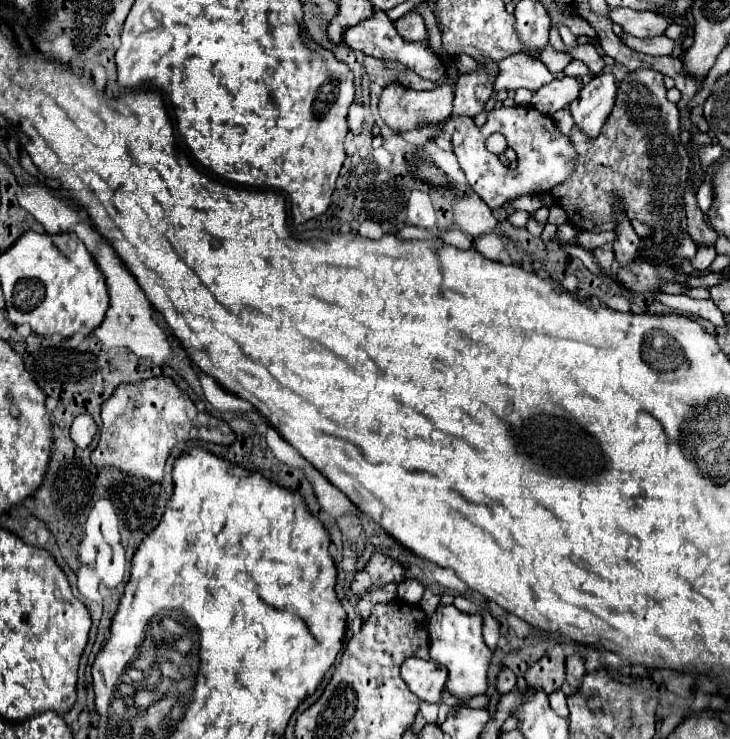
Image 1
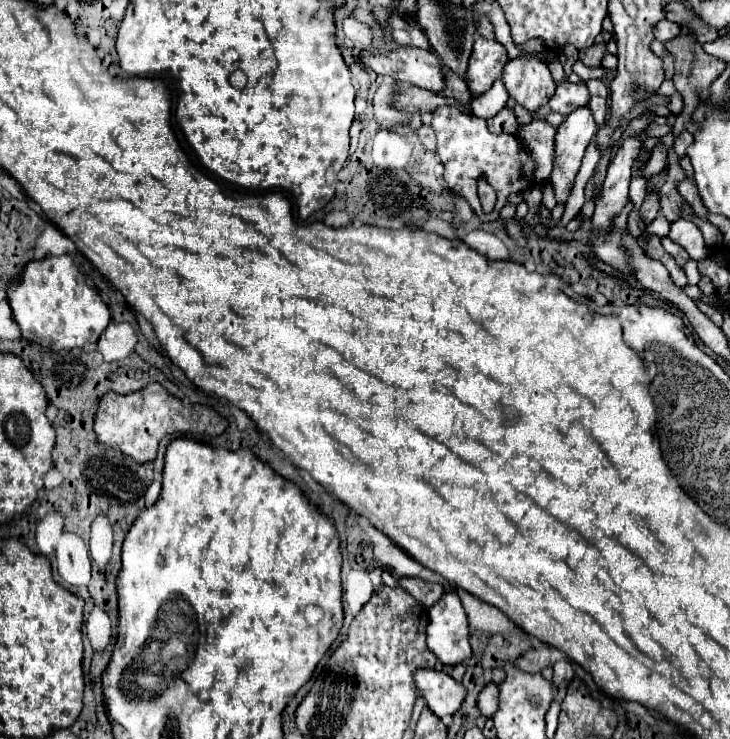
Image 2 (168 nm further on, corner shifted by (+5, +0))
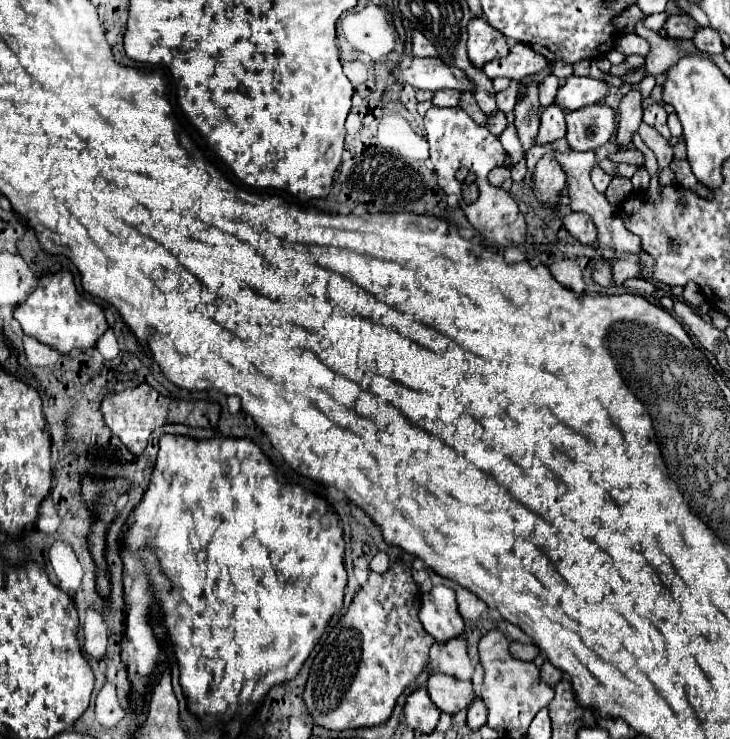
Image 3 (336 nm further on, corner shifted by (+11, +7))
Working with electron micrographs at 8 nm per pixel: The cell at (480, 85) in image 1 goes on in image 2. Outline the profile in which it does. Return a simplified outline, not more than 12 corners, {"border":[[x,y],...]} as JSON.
{"border":[[478,36],[466,84],[474,96],[500,78],[508,52]]}

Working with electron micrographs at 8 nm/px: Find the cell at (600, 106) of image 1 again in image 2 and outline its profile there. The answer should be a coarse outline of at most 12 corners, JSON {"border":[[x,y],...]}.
{"border":[[590,108],[558,126],[550,182],[560,204],[570,196],[596,124]]}

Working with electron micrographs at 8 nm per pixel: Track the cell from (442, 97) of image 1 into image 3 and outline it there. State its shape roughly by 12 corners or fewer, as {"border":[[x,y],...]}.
{"border":[[436,91],[432,103],[438,107],[458,105],[456,91]]}

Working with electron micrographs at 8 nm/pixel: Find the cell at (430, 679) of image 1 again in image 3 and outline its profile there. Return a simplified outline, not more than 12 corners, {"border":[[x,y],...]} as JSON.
{"border":[[432,673],[428,695],[444,713],[458,713],[474,699],[470,681]]}

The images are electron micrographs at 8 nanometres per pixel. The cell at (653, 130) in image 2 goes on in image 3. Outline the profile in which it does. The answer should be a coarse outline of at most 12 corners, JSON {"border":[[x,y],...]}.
{"border":[[640,125],[642,141],[654,151],[658,171],[672,161],[672,147],[654,127]]}

